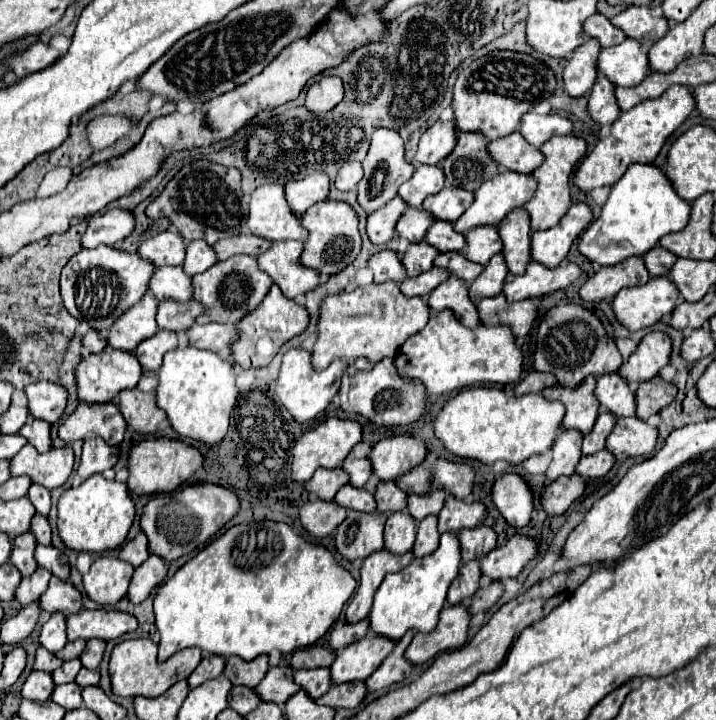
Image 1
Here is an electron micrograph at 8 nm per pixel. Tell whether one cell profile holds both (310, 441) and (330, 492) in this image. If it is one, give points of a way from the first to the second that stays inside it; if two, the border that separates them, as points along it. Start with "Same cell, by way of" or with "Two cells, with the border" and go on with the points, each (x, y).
Two cells, with the border (305, 483), (308, 482), (310, 478), (312, 478), (314, 472), (317, 472), (317, 469), (319, 467), (331, 469), (342, 467)

